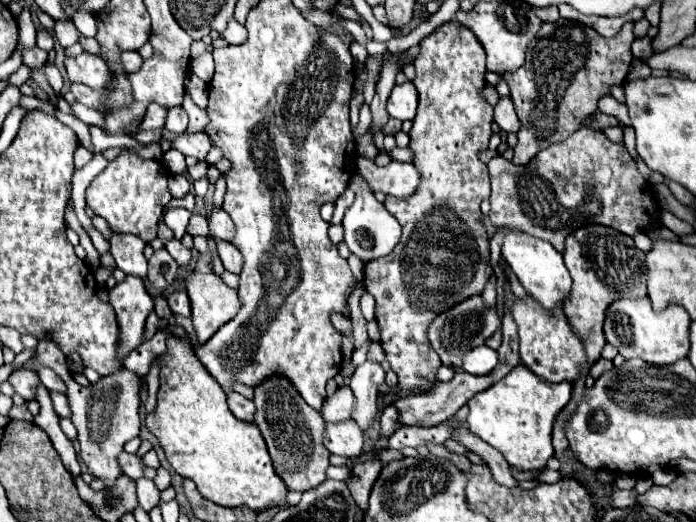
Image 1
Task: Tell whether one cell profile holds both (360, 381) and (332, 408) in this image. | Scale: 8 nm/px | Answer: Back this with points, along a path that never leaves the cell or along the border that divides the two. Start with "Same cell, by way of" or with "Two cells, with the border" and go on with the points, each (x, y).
Two cells, with the border (348, 382), (348, 385), (351, 387), (351, 390), (353, 391), (356, 400), (354, 408), (351, 412), (351, 419)

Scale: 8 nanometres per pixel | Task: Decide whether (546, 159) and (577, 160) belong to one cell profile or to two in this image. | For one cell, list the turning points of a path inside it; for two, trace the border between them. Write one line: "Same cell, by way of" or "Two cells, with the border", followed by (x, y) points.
Same cell, by way of (562, 159)

